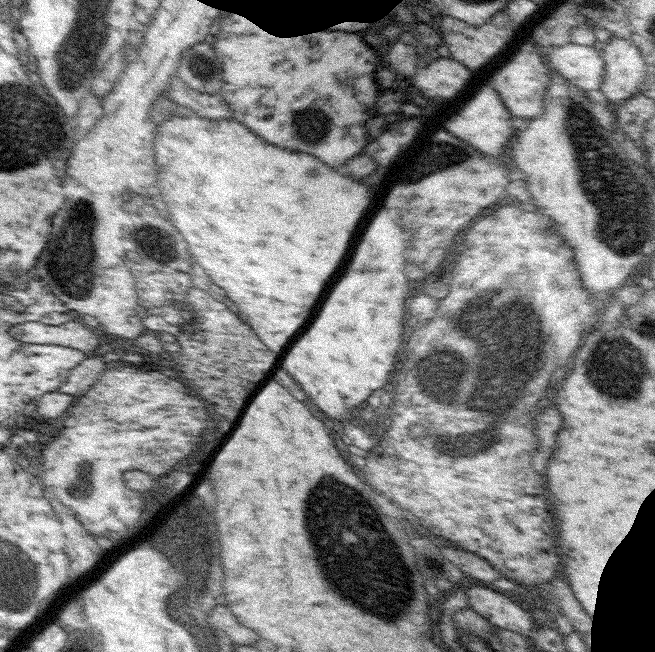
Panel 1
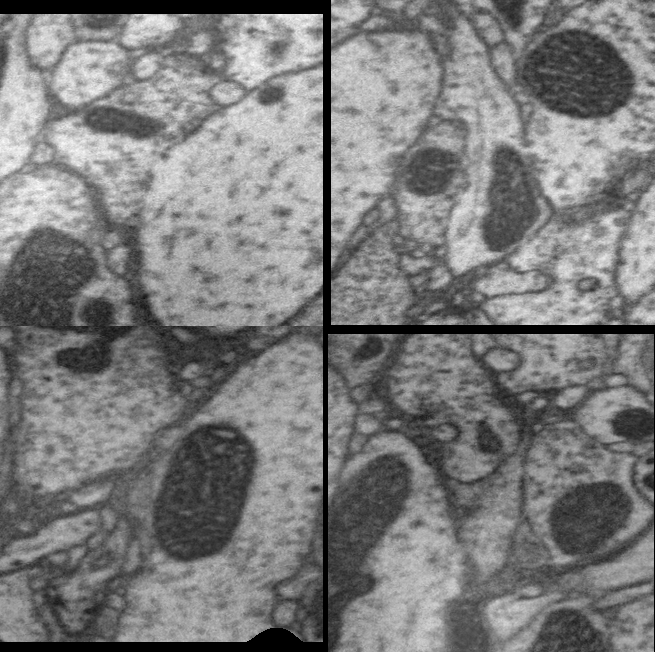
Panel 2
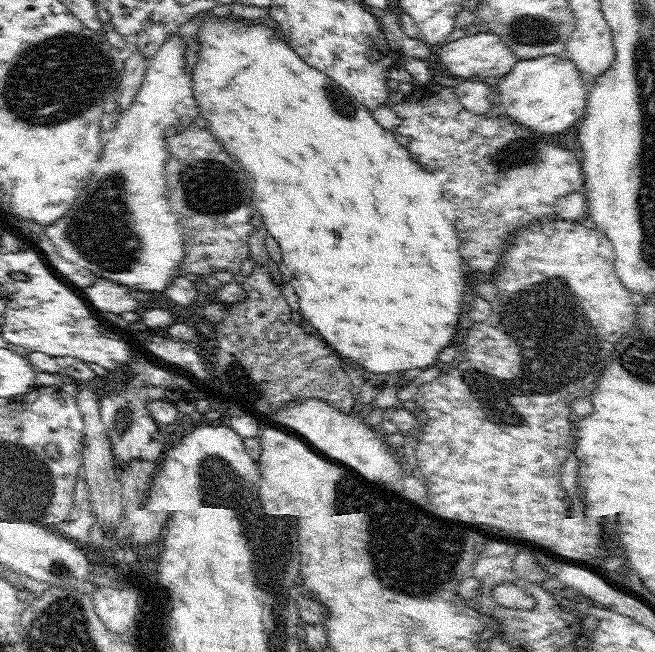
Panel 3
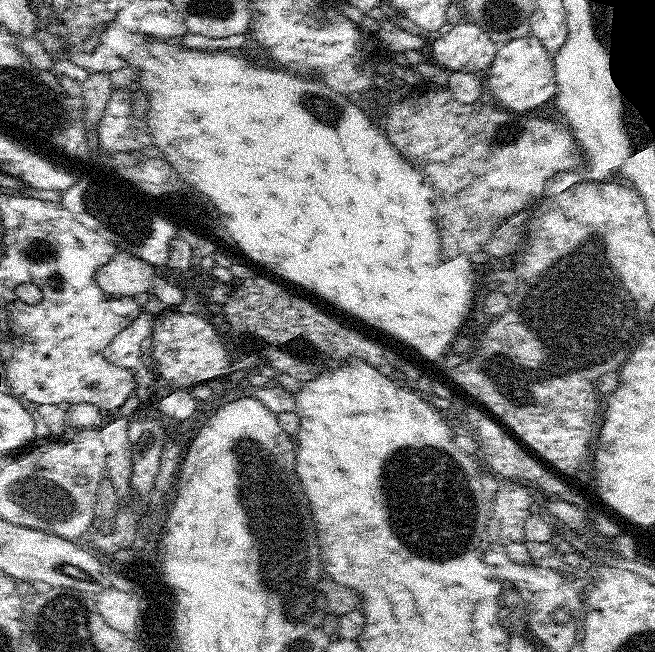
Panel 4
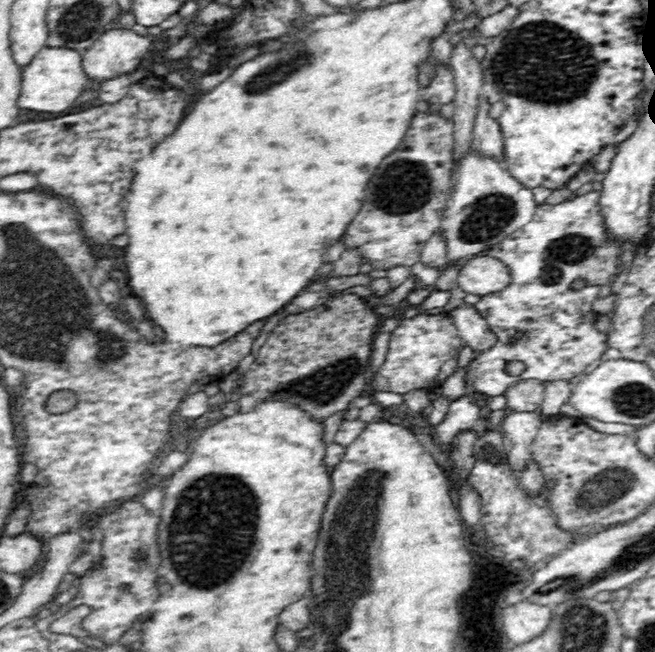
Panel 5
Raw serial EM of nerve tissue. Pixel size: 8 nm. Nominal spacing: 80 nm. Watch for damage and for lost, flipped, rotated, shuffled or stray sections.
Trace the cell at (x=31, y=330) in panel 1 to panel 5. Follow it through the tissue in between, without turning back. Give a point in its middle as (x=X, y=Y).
(x=482, y=275)

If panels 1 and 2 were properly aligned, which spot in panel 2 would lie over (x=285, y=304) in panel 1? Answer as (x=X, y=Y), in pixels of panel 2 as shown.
(x=300, y=234)

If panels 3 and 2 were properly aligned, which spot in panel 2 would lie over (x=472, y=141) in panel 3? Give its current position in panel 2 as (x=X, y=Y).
(x=140, y=105)

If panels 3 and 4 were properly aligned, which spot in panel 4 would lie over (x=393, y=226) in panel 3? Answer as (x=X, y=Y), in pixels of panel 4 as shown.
(x=370, y=232)

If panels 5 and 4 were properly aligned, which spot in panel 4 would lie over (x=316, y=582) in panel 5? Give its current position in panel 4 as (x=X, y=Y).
(x=320, y=567)

